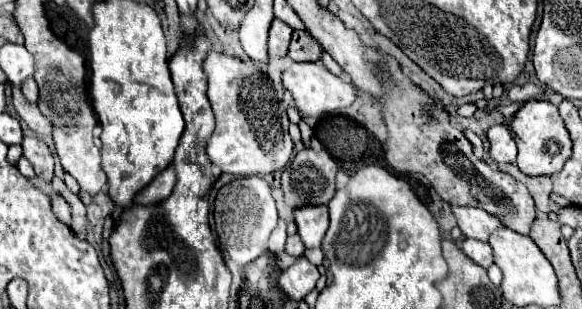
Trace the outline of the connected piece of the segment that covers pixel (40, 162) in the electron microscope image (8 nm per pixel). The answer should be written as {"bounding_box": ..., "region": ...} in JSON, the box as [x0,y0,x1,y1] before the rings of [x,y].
{"bounding_box":[22,138,54,182],"region":[[[24,138],[22,148],[24,148],[24,156],[34,166],[36,176],[40,176],[46,182],[52,182],[52,178],[54,178],[54,158],[52,158],[48,146],[38,138]]]}

